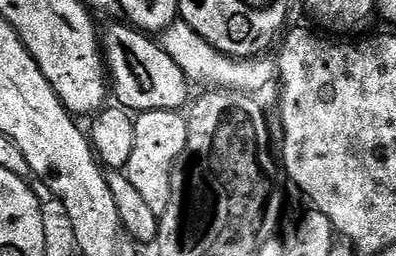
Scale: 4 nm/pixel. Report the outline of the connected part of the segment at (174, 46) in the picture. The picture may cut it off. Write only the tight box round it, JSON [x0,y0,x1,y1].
[161,20,277,92]

